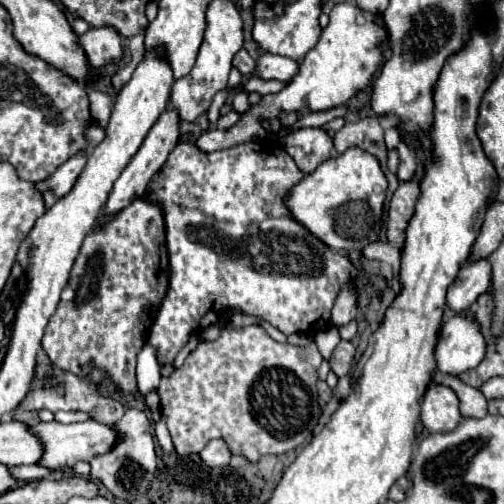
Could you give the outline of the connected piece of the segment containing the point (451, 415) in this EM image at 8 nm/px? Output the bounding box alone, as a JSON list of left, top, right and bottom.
[420,385,462,433]

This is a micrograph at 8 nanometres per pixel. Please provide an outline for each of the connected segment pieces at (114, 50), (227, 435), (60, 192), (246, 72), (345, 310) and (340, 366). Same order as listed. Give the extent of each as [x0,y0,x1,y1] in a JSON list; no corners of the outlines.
[[78,29,122,69],[158,325,322,463],[38,151,88,199],[232,49,256,79],[330,285,358,327],[328,341,356,377]]

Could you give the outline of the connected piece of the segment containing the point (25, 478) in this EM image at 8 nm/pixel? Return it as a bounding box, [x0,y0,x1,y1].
[10,464,54,482]

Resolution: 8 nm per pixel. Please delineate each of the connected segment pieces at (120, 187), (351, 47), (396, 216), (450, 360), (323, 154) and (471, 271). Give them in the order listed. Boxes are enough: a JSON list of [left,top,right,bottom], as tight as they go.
[[102,109,180,217],[196,1,386,153],[386,179,420,249],[434,315,484,375],[284,127,332,173],[446,261,490,313]]

